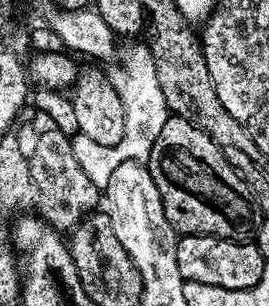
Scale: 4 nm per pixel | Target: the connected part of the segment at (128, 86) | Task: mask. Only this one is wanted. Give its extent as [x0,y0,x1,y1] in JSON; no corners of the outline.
[71,40,171,190]

